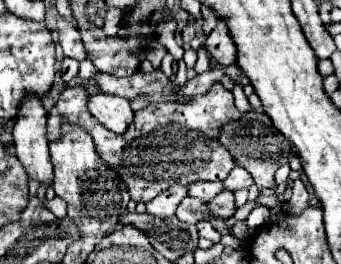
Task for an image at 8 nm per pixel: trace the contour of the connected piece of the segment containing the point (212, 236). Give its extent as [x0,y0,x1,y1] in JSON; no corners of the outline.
[197,221,221,243]

